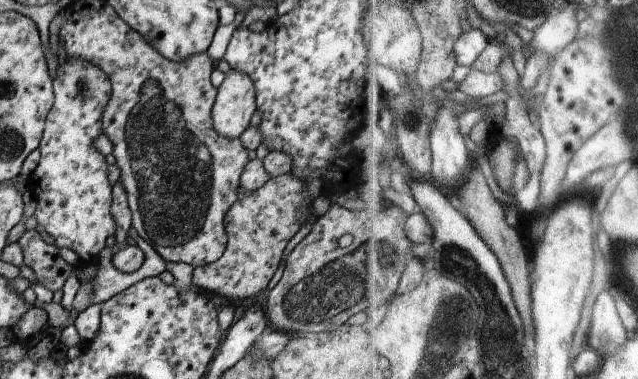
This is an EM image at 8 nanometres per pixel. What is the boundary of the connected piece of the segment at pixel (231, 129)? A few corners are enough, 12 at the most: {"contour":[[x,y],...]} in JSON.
{"contour":[[231,71],[218,88],[212,123],[237,138],[256,108],[249,75]]}

